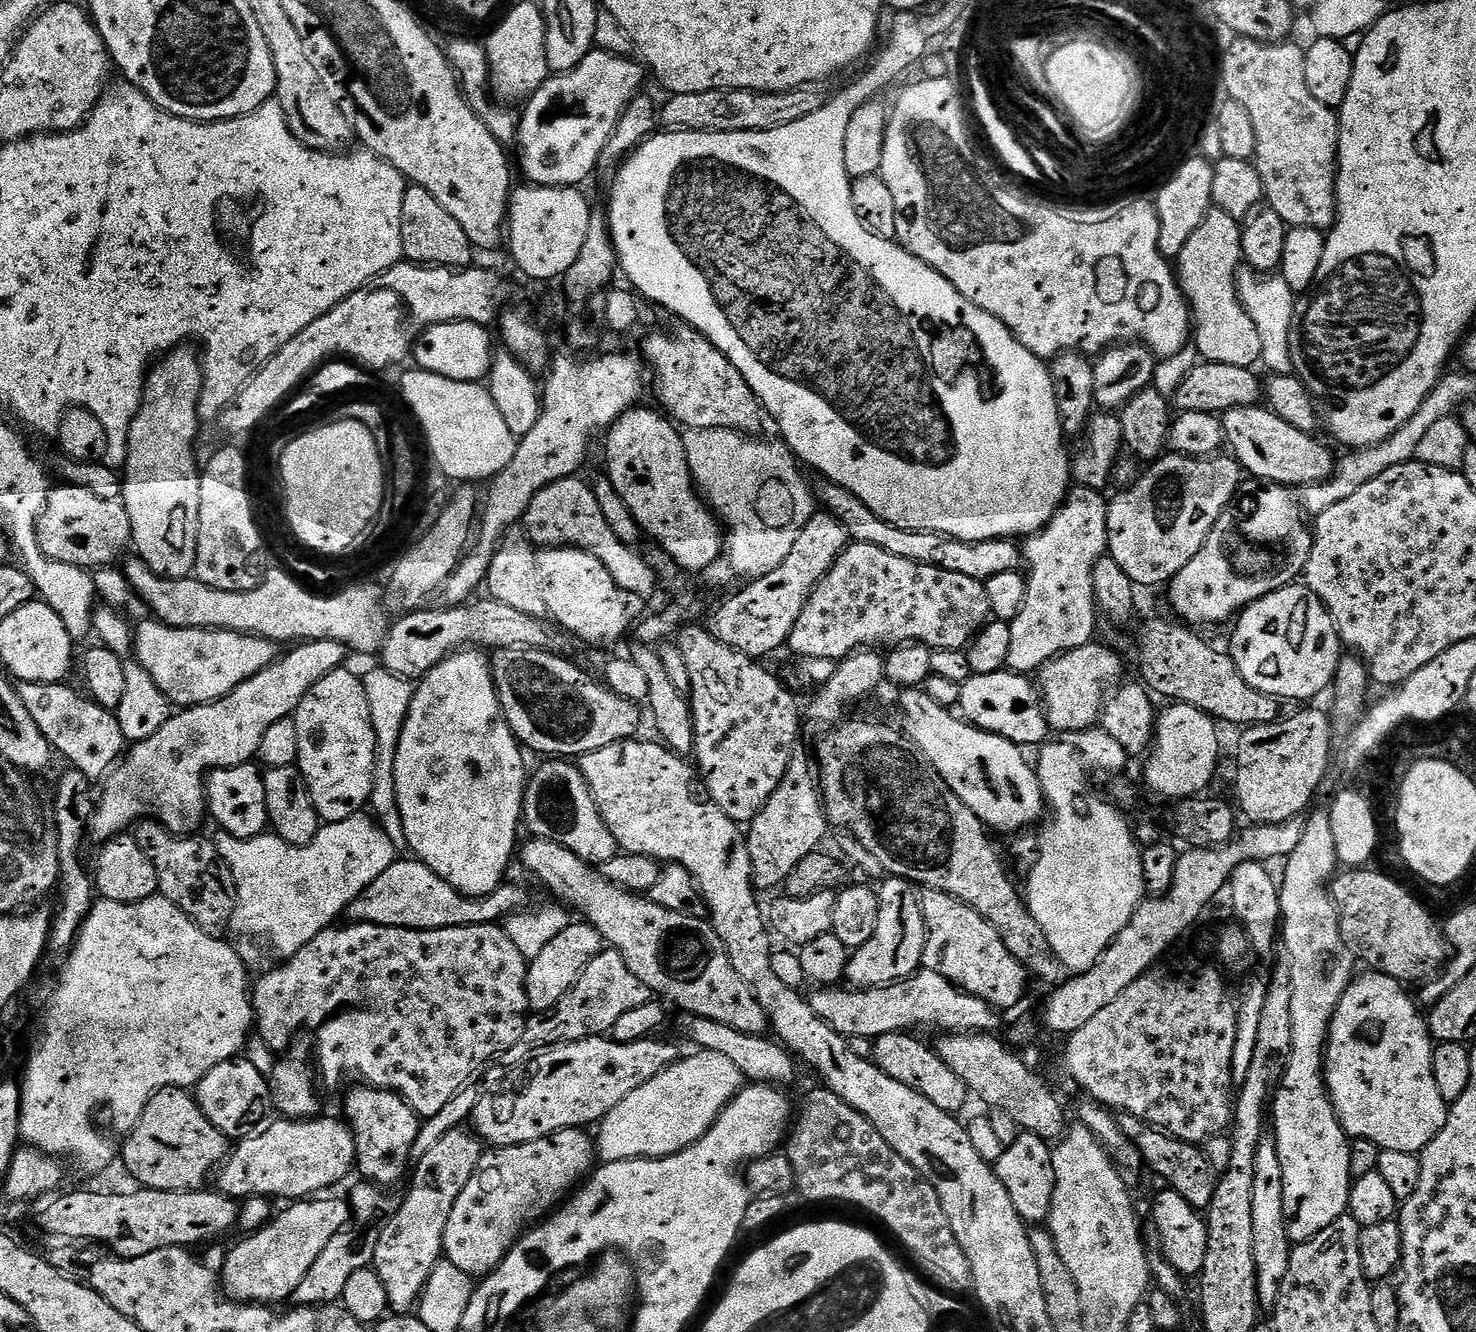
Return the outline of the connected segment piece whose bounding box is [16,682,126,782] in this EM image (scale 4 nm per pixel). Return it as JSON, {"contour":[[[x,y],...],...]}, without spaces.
{"contour":[[[20,682],[16,684],[16,692],[22,698],[26,710],[30,710],[34,726],[38,726],[38,730],[47,738],[53,749],[59,755],[61,752],[72,763],[69,765],[75,771],[86,774],[88,780],[100,782],[113,771],[114,765],[125,755],[126,741],[116,721],[115,711],[104,708],[87,695],[79,696],[70,685],[68,682]]]}

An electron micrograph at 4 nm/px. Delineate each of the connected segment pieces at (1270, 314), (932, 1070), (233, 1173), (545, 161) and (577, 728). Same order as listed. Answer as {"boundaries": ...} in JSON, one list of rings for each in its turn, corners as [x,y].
{"boundaries":[[[[1251,270],[1241,271],[1238,277],[1238,291],[1240,301],[1244,303],[1244,309],[1254,318],[1254,326],[1258,326],[1258,334],[1262,338],[1262,364],[1268,367],[1269,373],[1277,376],[1287,376],[1292,368],[1292,315],[1296,312],[1297,293],[1286,286],[1284,277],[1279,274],[1257,274]]],[[[903,1031],[875,1037],[873,1044],[876,1045],[873,1046],[872,1053],[870,1053],[871,1059],[886,1074],[890,1074],[890,1078],[902,1082],[902,1086],[910,1086],[918,1090],[918,1094],[930,1098],[930,1102],[934,1102],[938,1110],[960,1114],[964,1103],[970,1100],[970,1093],[967,1086],[964,1085],[964,1080],[958,1078],[958,1074],[954,1074],[954,1070],[950,1070],[946,1062],[942,1062],[935,1047],[928,1045],[927,1048],[922,1041],[915,1040],[912,1036],[915,1035]]],[[[280,1118],[277,1124],[269,1123],[265,1132],[242,1141],[237,1148],[235,1145],[219,1169],[219,1191],[240,1202],[250,1196],[281,1196],[284,1202],[295,1202],[315,1197],[323,1193],[320,1192],[323,1188],[332,1188],[339,1180],[346,1179],[356,1162],[351,1129],[341,1119],[320,1119]]],[[[593,50],[586,54],[586,58],[582,58],[582,62],[578,62],[578,66],[574,66],[574,70],[562,72],[559,74],[549,75],[549,78],[541,88],[539,88],[533,96],[528,97],[523,105],[524,113],[521,111],[518,116],[518,127],[516,129],[515,147],[520,147],[520,168],[524,171],[524,176],[529,185],[539,186],[541,188],[575,188],[583,185],[583,180],[591,174],[592,171],[597,171],[600,155],[606,146],[606,142],[610,138],[610,134],[614,130],[614,126],[618,122],[618,118],[626,110],[628,103],[641,91],[640,88],[644,84],[644,72],[646,76],[646,68],[643,63],[637,62],[635,59],[627,56],[615,56],[609,52],[601,52]]],[[[521,647],[497,648],[490,656],[500,711],[529,753],[579,758],[639,733],[641,709],[637,705],[623,700],[603,683],[595,684],[578,665],[551,654],[548,650]]]]}

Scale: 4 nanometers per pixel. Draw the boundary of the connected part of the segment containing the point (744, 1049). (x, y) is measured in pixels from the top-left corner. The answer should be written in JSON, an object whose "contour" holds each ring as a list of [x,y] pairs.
{"contour":[[[702,1014],[689,1015],[681,1022],[680,1028],[697,1044],[695,1047],[705,1052],[722,1054],[726,1058],[730,1058],[730,1062],[734,1062],[734,1066],[740,1071],[741,1077],[769,1086],[788,1086],[784,1084],[790,1083],[795,1078],[795,1062],[797,1063],[797,1061],[794,1059],[793,1053],[775,1039],[772,1041],[768,1040],[767,1035],[751,1036],[745,1032],[739,1032],[736,1028],[731,1028],[729,1024],[711,1020]]]}

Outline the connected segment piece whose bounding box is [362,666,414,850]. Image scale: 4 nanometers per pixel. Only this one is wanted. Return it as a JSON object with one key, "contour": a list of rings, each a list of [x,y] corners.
{"contour":[[[376,666],[368,673],[363,673],[362,679],[366,690],[366,702],[370,702],[370,718],[376,735],[376,779],[372,782],[370,808],[380,827],[390,838],[390,842],[394,842],[396,849],[400,850],[407,845],[408,839],[404,833],[402,818],[396,805],[394,762],[396,761],[396,747],[410,710],[414,684],[411,679],[400,677],[383,666]]]}

